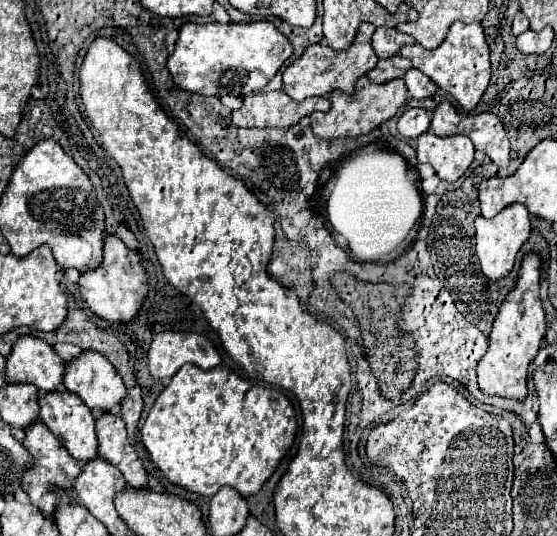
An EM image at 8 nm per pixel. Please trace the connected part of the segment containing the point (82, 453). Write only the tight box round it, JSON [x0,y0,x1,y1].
[39,392,97,462]

